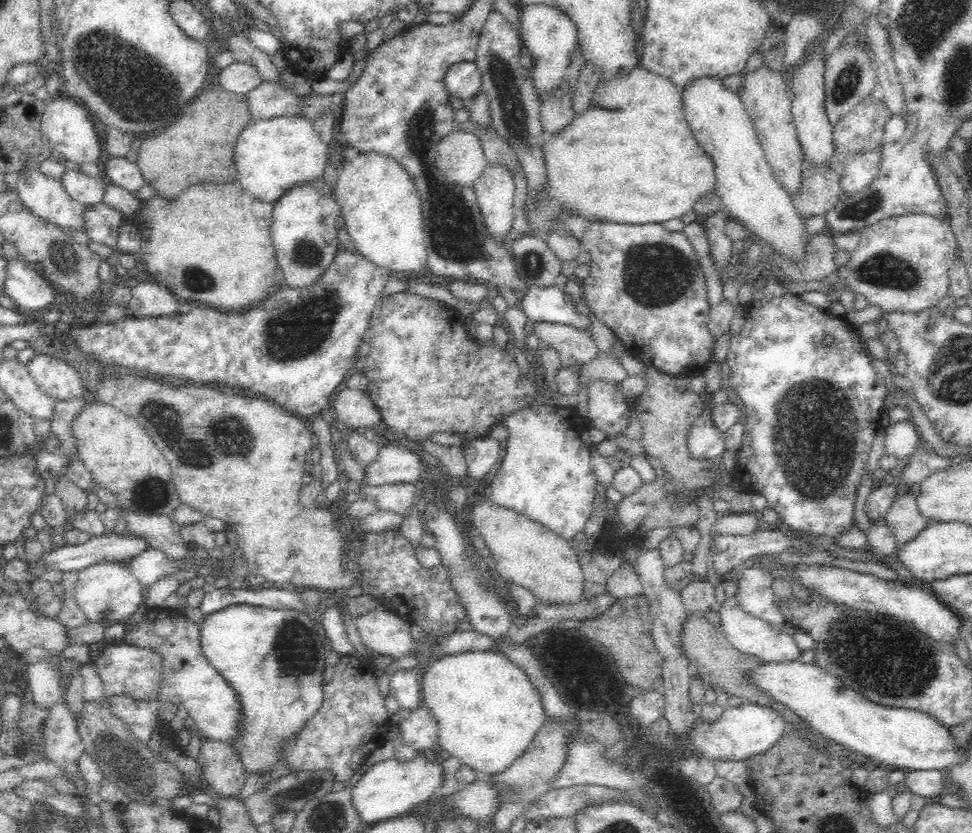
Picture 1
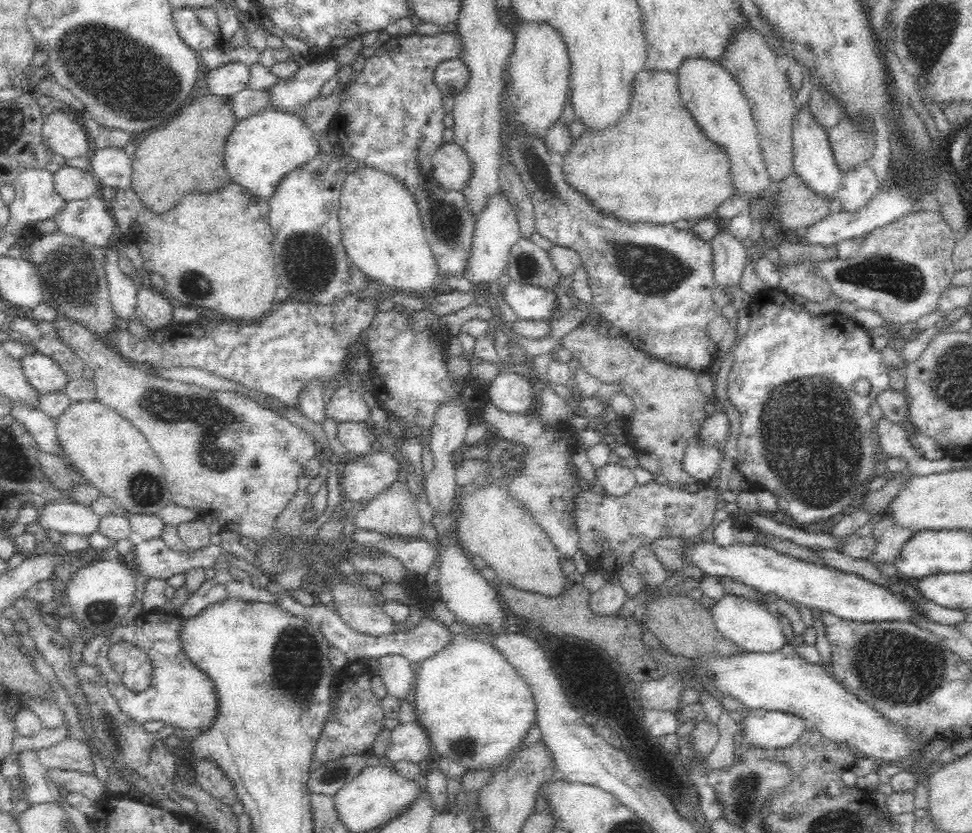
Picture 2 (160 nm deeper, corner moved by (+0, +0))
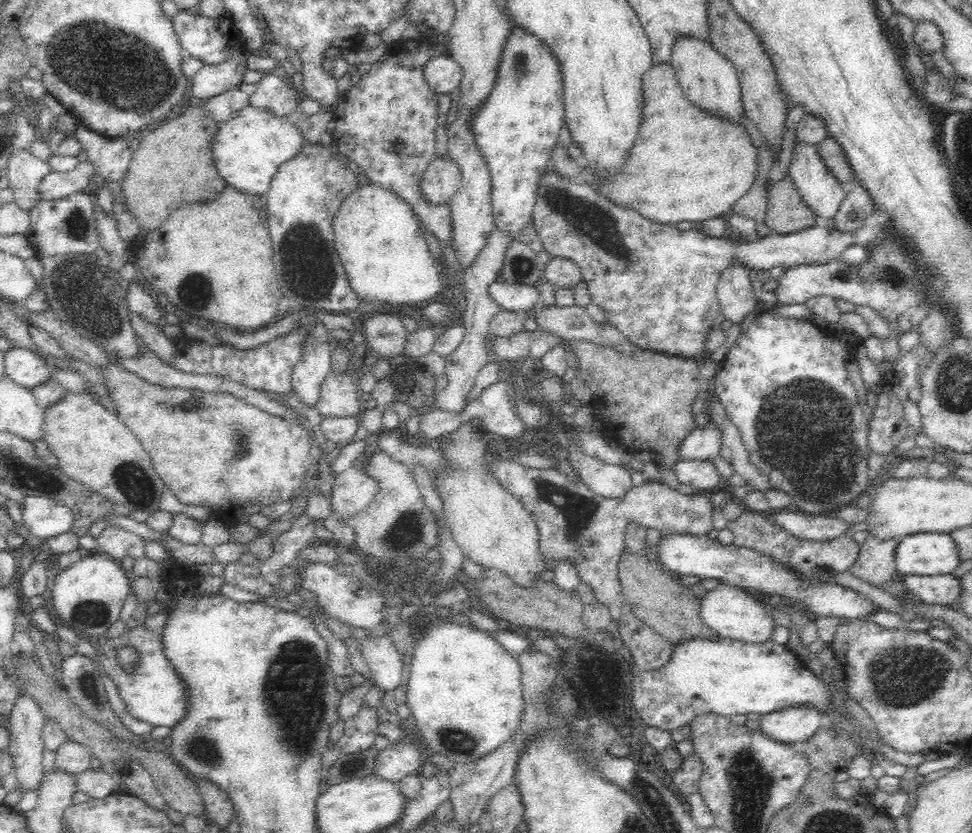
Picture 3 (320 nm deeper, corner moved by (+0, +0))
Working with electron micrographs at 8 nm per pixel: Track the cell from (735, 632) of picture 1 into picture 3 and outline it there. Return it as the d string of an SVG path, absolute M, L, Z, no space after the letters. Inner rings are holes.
M718 585L707 591L701 599L700 618L713 630L713 635L721 638L738 640L744 644L764 644L772 641L774 628L777 624L770 612L766 612L762 605L752 596L748 596L742 589L728 585Z

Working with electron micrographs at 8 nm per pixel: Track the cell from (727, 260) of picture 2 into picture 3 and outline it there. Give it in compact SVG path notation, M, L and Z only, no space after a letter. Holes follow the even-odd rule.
M739 258L723 270L717 285L720 312L733 324L740 324L750 312L759 309L750 280L750 268Z

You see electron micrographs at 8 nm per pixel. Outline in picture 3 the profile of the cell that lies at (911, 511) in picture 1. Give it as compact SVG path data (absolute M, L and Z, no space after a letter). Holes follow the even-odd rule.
M868 532L860 546L858 562L849 572L872 586L898 577L895 570L895 550L901 539L882 539Z

